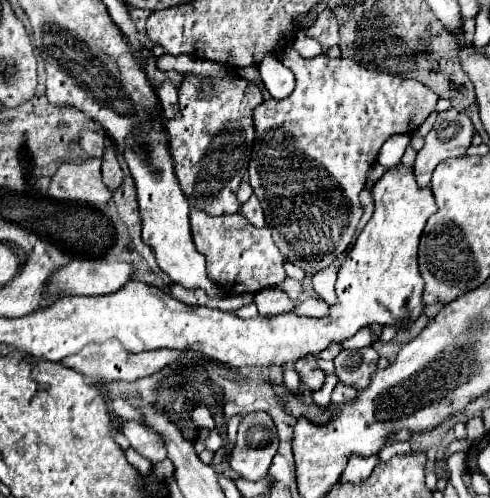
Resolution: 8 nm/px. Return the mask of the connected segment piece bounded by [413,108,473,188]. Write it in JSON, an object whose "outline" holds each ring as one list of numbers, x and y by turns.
{"outline":[[449,108,439,112,435,126,425,136,425,146,419,150,417,160,413,164,415,180,421,188,431,184,431,174,439,162,463,156,471,146,473,124,467,114]]}

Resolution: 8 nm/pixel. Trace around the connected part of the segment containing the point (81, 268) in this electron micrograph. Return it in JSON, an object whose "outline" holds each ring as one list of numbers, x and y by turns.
{"outline":[[73,260,65,268,57,270,49,282,47,294,73,292,83,296,103,296,121,290,135,274,135,266,129,262,107,260]]}

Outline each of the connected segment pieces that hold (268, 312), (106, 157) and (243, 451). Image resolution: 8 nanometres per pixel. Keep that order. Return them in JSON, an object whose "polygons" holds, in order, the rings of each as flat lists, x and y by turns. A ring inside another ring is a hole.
{"polygons":[[[279,286,257,292,257,296,255,296,253,302,259,308,261,316,265,316,265,318,287,314,287,312,291,312,295,308,295,302]],[[107,144,105,146,105,154,103,154,103,182,107,188,117,190,121,186,123,180,123,170,117,162,117,154,115,154,115,144]],[[251,412,239,422,237,442,227,460,239,476,257,482,267,476,277,448,279,440,271,416,265,412]]]}

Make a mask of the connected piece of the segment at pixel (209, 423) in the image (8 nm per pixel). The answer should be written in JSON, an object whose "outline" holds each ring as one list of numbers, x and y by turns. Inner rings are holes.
{"outline":[[199,406,199,408,193,410,191,420,193,420,193,424,199,426,199,428,207,428,207,430,213,430,213,428,215,428,215,422,213,422,211,412,209,412,207,408,203,408,203,406]]}

